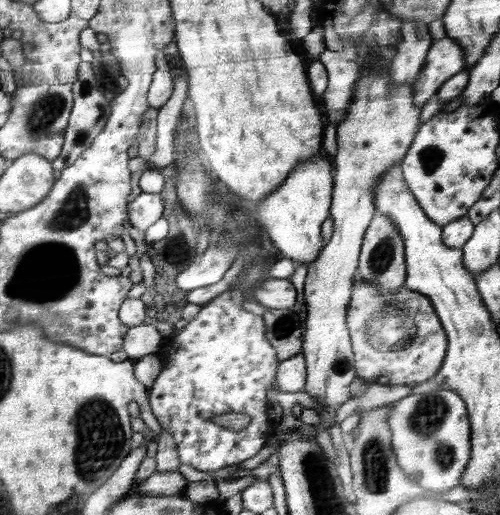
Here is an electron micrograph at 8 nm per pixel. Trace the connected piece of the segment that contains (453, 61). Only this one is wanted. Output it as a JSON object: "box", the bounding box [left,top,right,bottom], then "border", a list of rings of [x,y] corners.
{"box":[414,37,465,110],"border":[[[448,37],[433,40],[427,53],[427,61],[414,83],[414,106],[420,110],[432,96],[437,95],[437,89],[456,72],[462,72],[465,66],[463,49]]]}

